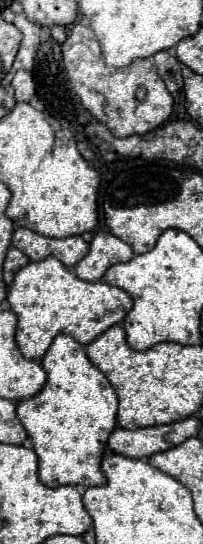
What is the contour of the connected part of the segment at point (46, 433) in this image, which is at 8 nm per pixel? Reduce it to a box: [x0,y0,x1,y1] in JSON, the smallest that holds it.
[17,335,117,487]

